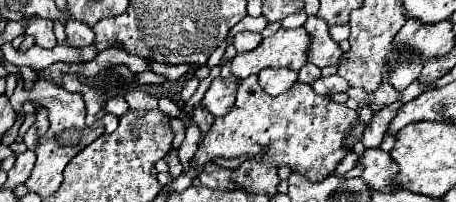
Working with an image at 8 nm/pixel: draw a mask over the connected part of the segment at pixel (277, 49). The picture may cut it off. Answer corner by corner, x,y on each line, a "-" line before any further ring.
304,27
278,29
272,37
262,39
254,51
236,53
232,59
232,73
244,79
252,73
260,73
264,67
290,67
300,69
306,65
306,49
310,45
310,33

